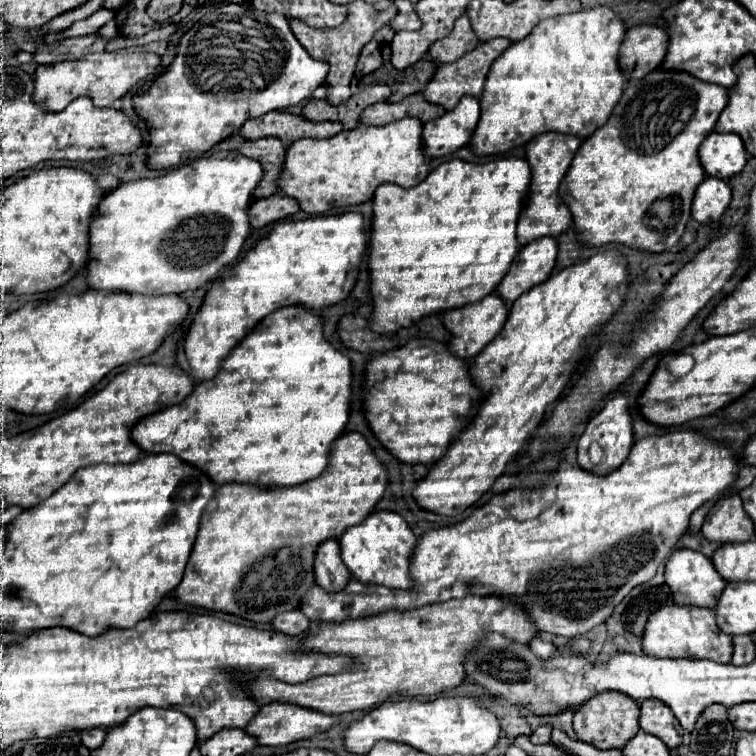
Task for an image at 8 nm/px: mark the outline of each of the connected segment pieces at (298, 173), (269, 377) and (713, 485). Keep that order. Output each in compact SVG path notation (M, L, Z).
M403 118L387 126L359 126L349 132L339 132L327 140L297 140L287 148L285 168L281 170L281 194L297 200L305 214L325 214L333 208L357 206L373 198L379 184L391 182L401 188L413 188L417 182L425 180L429 166L421 150L421 130L423 124L417 118Z
M289 306L289 308L277 310L277 312L269 314L265 320L261 320L261 324L257 324L257 328L253 328L253 332L249 332L241 340L241 344L237 344L237 348L233 348L233 352L221 362L221 368L213 380L199 382L181 404L175 404L173 408L165 408L161 412L155 412L153 416L145 416L145 420L139 420L133 426L131 436L133 436L133 442L143 452L147 452L147 454L163 454L163 452L173 454L179 460L185 460L187 464L193 464L195 468L201 468L201 472L205 472L209 476L209 480L215 480L215 484L239 482L239 484L255 484L259 488L297 486L305 480L317 478L325 470L325 466L329 462L329 448L343 434L345 424L349 420L349 396L351 396L351 362L349 362L349 358L343 356L341 352L337 352L323 338L323 322L319 316L311 314L305 308Z
M679 430L679 432L665 434L665 436L647 436L647 438L641 438L639 442L633 444L633 450L631 450L629 458L625 460L625 464L621 468L613 470L607 476L597 476L593 472L581 470L579 466L569 466L569 462L563 462L561 468L551 474L553 480L549 484L545 484L545 486L541 486L537 490L521 490L521 488L517 488L517 490L511 490L511 492L505 492L505 494L497 494L497 496L491 498L489 504L477 508L467 520L463 520L463 522L459 522L455 526L447 526L447 528L437 528L437 530L425 532L419 538L419 542L417 542L417 546L413 550L413 558L411 558L411 576L415 580L415 586L411 590L389 590L389 588L383 588L383 586L365 586L359 580L351 578L343 592L329 594L329 592L321 590L319 586L313 586L307 592L307 596L303 598L301 612L313 624L319 624L319 622L343 622L343 620L351 620L351 618L363 618L363 616L379 614L379 612L393 610L393 608L397 608L397 610L419 608L419 606L425 606L425 604L445 602L445 600L453 600L453 598L465 598L469 594L473 594L473 596L513 596L513 598L521 600L521 604L525 604L525 608L529 608L529 616L533 616L533 622L537 624L537 630L539 632L549 632L549 634L555 634L555 636L575 638L575 636L581 636L581 634L589 632L591 628L603 624L613 614L613 608L635 586L639 586L639 584L643 584L643 582L647 582L647 580L651 580L655 576L657 566L669 556L669 552L673 550L675 542L687 532L691 514L701 504L705 504L707 500L713 500L719 494L723 494L733 484L733 480L737 478L737 472L739 472L739 458L727 446L721 446L719 442L709 440L709 438L701 436L699 432L691 432L691 430Z

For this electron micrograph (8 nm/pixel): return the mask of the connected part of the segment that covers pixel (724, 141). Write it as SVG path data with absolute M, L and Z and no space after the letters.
M709 134L699 146L699 162L709 176L731 178L747 162L747 152L737 134Z

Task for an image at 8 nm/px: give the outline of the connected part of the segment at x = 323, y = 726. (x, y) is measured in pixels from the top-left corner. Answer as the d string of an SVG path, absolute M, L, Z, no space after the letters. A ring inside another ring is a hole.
M273 702L273 704L267 704L267 706L259 708L257 716L253 716L253 720L245 726L245 732L249 732L251 736L257 736L259 746L287 746L287 744L297 742L301 738L311 738L319 732L325 732L337 722L339 722L337 716L321 714L321 712L301 708L301 706L295 706L295 704Z

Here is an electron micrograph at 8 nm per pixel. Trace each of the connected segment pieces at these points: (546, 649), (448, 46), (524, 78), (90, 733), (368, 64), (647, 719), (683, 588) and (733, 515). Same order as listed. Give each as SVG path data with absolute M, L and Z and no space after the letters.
M537 634L531 642L529 642L531 650L539 656L539 658L549 658L555 652L555 646L551 640L545 640L541 634Z
M463 14L457 22L455 22L455 28L449 36L437 40L431 48L429 48L429 56L433 62L455 62L459 60L463 54L467 54L469 50L477 48L479 46L479 40L475 36L475 32L471 30L471 24L469 24L469 18L467 14Z
M591 8L585 12L543 20L533 28L533 32L525 40L513 42L493 62L493 72L489 70L489 76L485 80L485 92L479 98L481 120L477 122L471 140L473 154L503 154L515 146L527 144L533 136L539 136L543 132L573 134L581 140L589 138L597 128L601 128L607 122L617 100L623 96L623 86L627 84L627 78L617 62L623 36L625 26L613 10Z
M91 728L91 730L81 730L79 734L81 734L81 742L89 750L95 750L95 748L99 748L103 744L107 732L105 732L105 728Z
M371 40L369 44L363 46L361 50L361 56L359 56L359 64L357 64L357 70L355 74L361 78L365 74L371 74L375 72L377 68L381 68L381 52L379 52L379 44L375 40Z
M645 700L641 704L639 726L643 732L661 738L669 748L681 746L683 730L679 726L677 718L673 716L671 708L659 700Z
M681 548L681 550L673 550L667 564L665 564L665 584L671 588L673 592L673 600L677 604L687 604L687 606L701 606L701 608L715 608L723 588L725 588L725 580L719 576L719 572L713 568L711 558L707 558L701 552L689 550L689 548Z
M739 494L717 500L703 522L703 536L719 544L747 542L753 538L753 520L745 514Z

